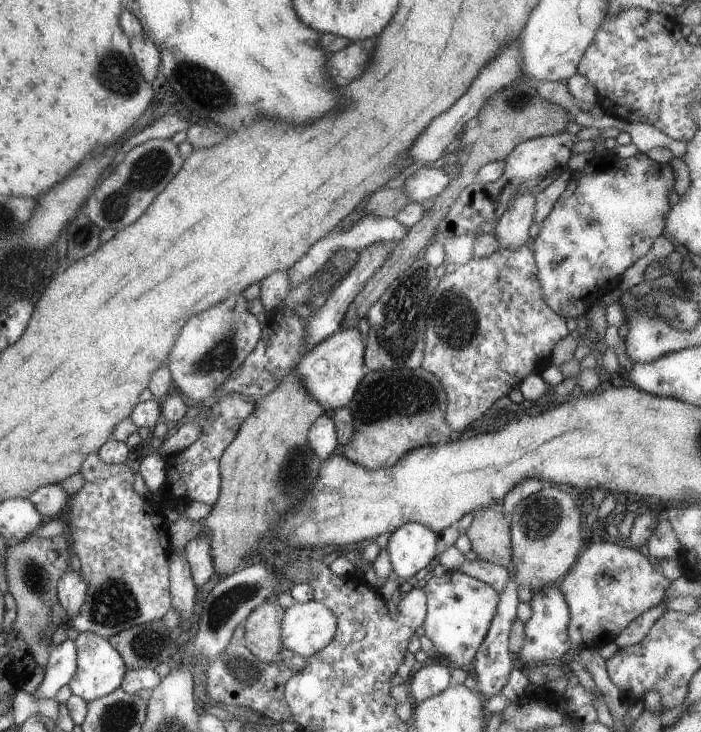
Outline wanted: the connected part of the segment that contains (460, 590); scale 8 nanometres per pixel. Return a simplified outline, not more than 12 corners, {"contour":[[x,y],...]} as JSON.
{"contour":[[461,572],[423,582],[424,635],[464,667],[498,603],[494,587]]}

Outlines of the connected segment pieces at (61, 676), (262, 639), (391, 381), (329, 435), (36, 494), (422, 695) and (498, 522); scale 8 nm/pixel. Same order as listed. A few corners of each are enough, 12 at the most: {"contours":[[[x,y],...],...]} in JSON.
{"contours":[[[75,642],[50,647],[31,696],[53,698],[76,669]],[[261,602],[244,620],[247,650],[277,662],[284,609]],[[423,368],[369,371],[342,456],[367,470],[445,442],[447,396]],[[321,413],[307,444],[321,461],[337,446],[335,424]],[[58,483],[29,494],[42,521],[53,519],[70,500]],[[431,660],[410,675],[414,704],[443,692],[452,676]],[[495,500],[466,528],[479,559],[507,568],[510,524]]]}

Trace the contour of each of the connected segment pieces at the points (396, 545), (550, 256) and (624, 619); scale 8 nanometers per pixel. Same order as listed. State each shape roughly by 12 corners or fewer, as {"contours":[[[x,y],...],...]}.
{"contours":[[[419,522],[389,536],[399,581],[413,581],[435,556],[438,536]],[[591,158],[530,241],[571,324],[663,233],[671,165]],[[595,539],[559,580],[575,649],[614,642],[669,584]]]}

